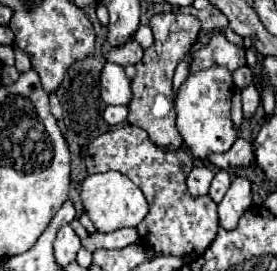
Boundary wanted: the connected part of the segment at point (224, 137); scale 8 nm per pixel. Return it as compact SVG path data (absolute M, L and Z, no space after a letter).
M211 68L205 72L195 72L189 74L187 80L183 82L179 96L175 100L177 130L193 158L207 160L209 154L223 154L233 146L237 130L233 128L229 116L231 96L233 96L233 78L227 68Z

